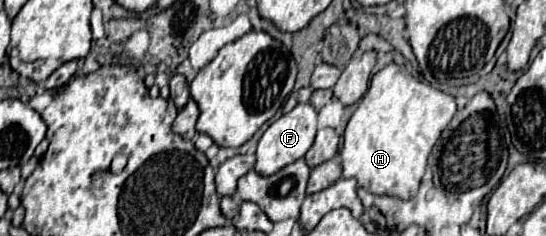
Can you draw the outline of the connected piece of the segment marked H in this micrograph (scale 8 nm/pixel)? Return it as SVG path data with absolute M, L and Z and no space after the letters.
M389 63L385 69L373 75L369 91L359 101L355 113L351 115L347 129L345 129L345 141L341 149L341 165L343 165L343 177L357 179L357 185L367 189L373 195L391 195L399 199L411 199L417 195L421 177L427 167L429 153L433 145L439 141L443 129L449 125L457 111L455 99L429 83L421 83L413 79L405 69L401 69L395 63Z

